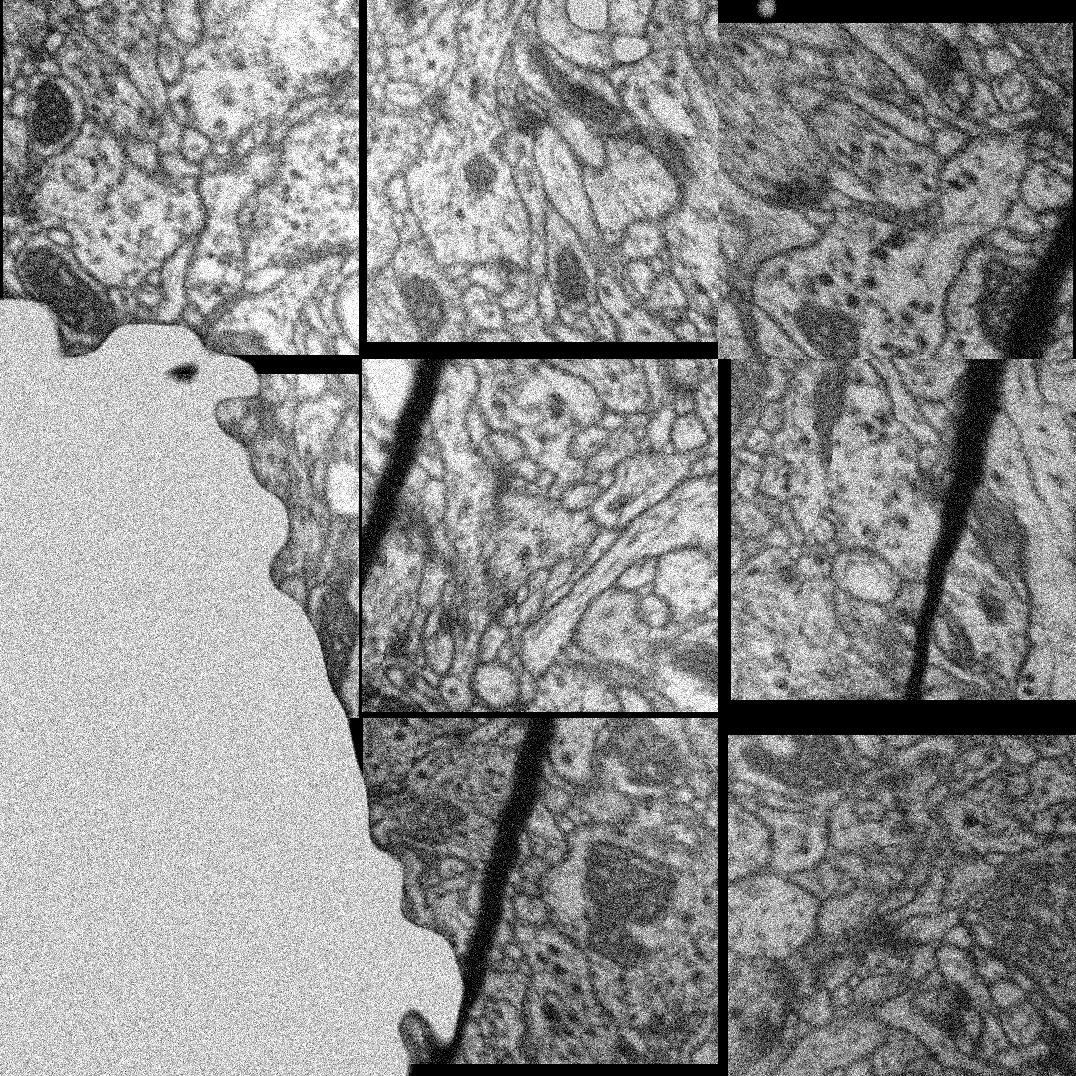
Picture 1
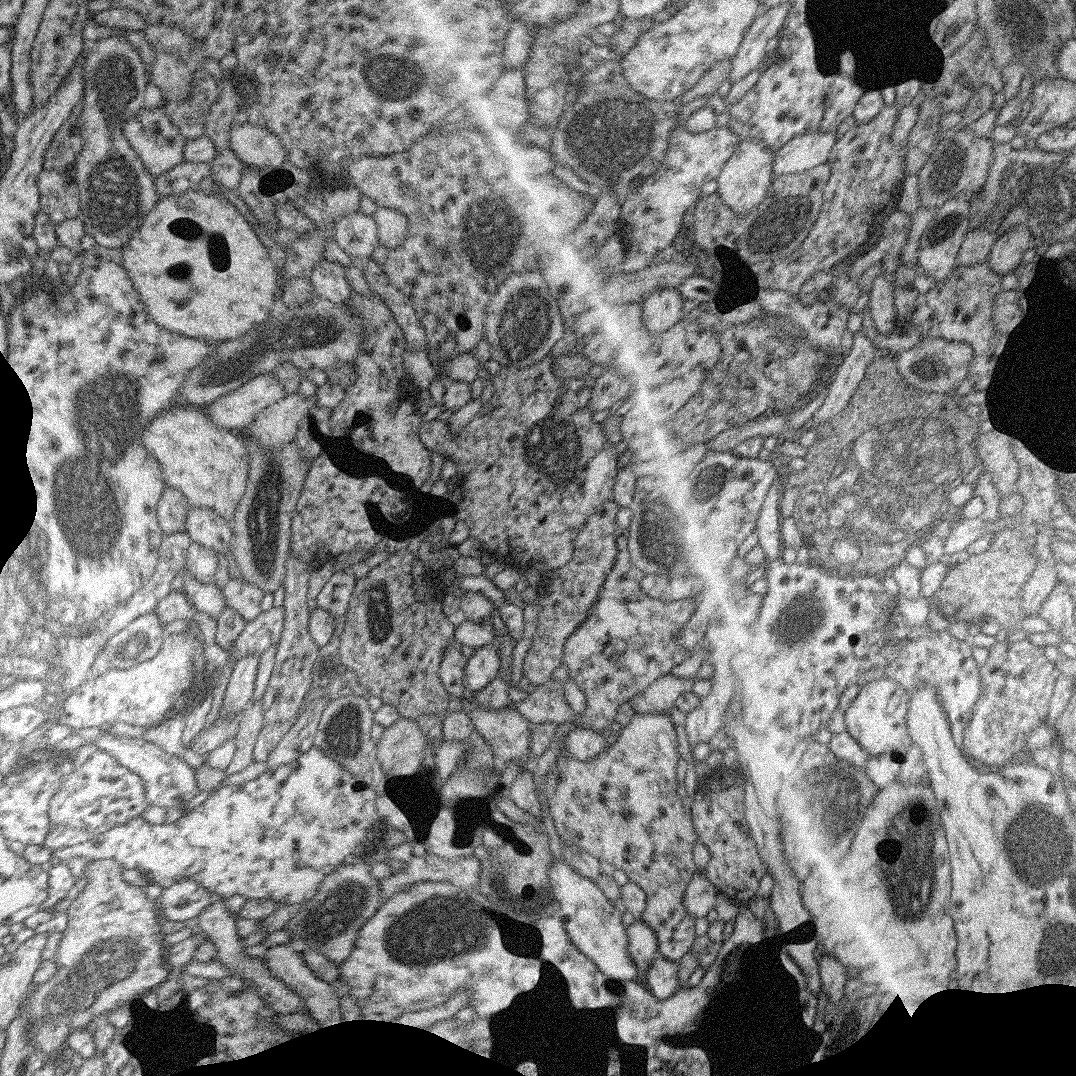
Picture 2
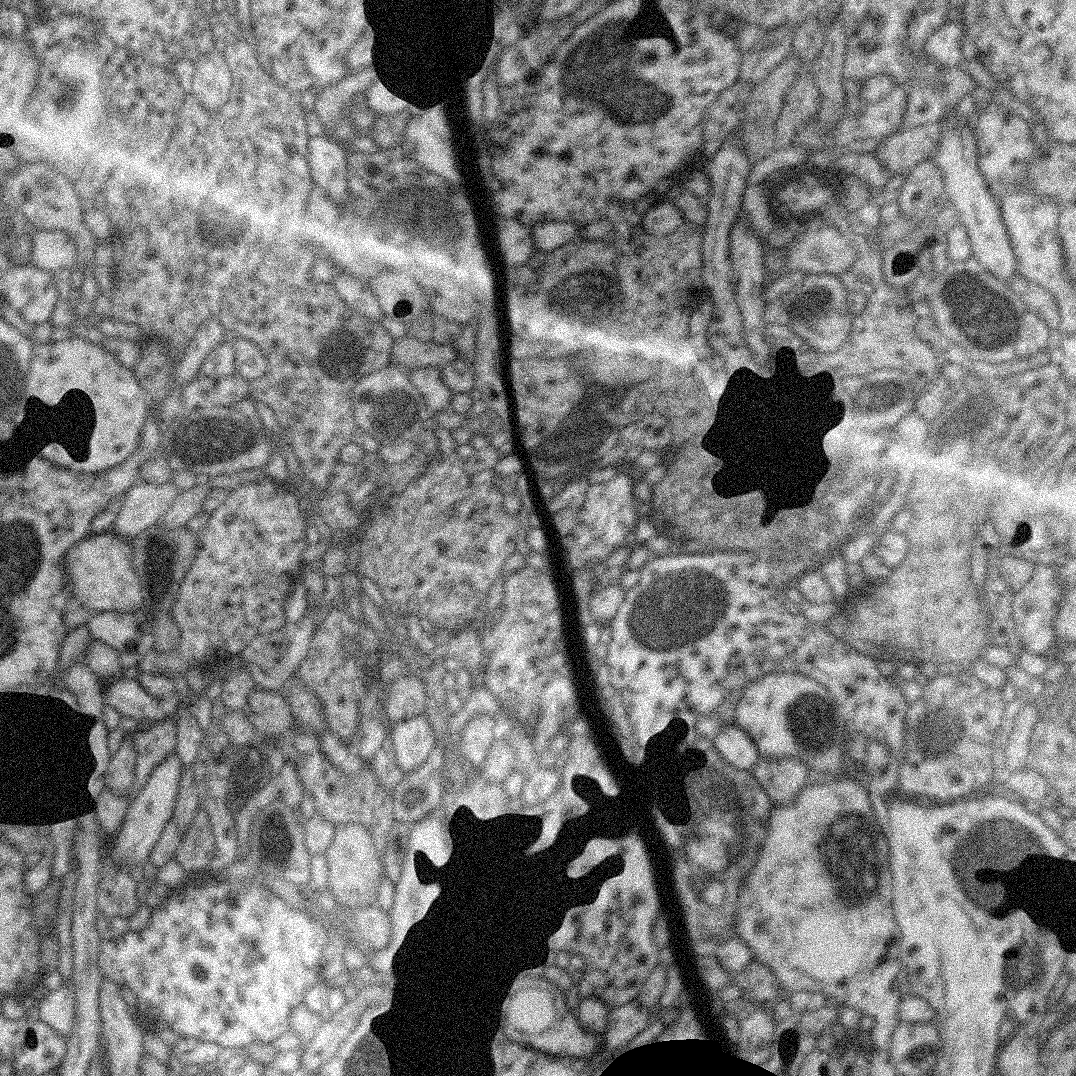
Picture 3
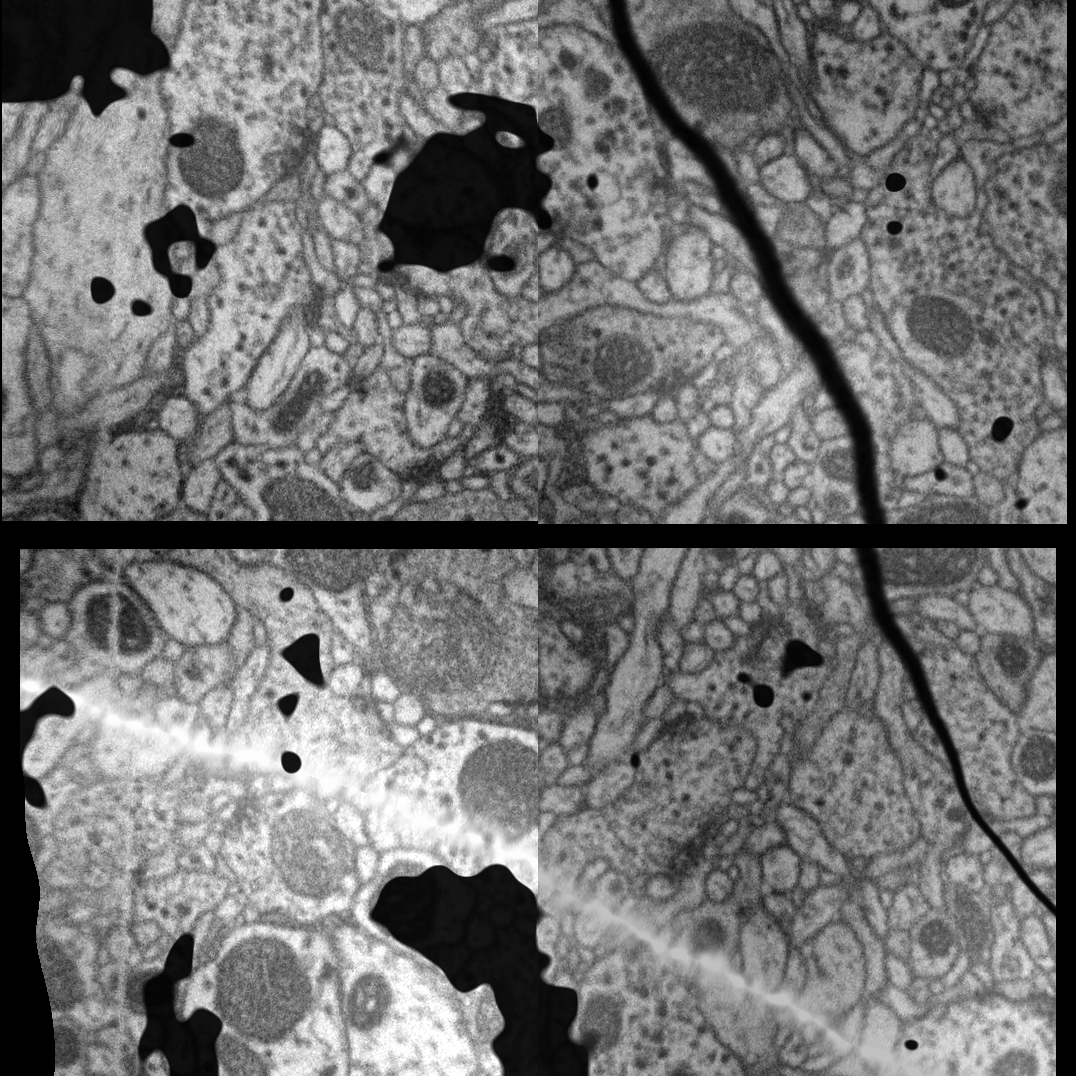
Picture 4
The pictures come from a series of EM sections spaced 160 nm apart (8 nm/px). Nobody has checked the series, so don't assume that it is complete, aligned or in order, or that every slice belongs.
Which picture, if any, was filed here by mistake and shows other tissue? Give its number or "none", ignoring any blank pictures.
none

